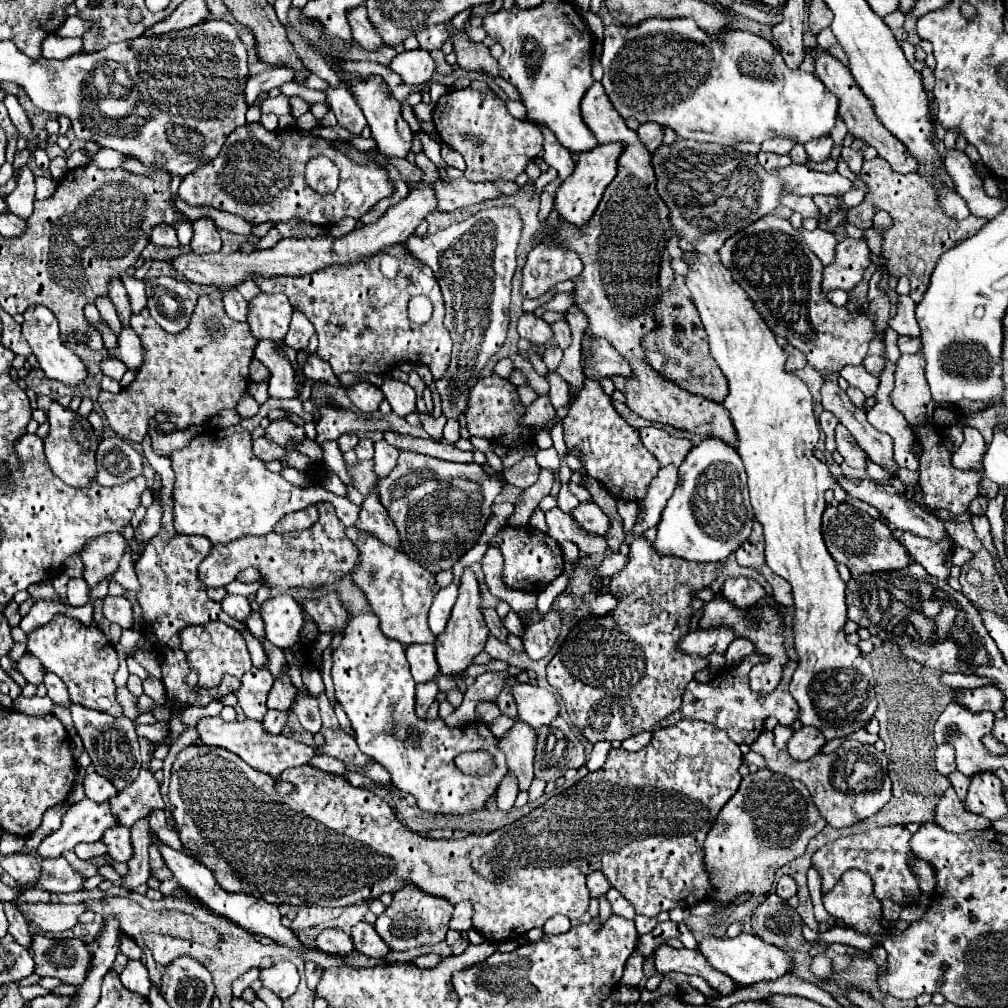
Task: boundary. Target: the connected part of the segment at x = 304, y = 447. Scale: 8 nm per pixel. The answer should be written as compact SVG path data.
M306 438L304 442L300 442L300 444L296 444L296 442L292 442L292 444L288 444L285 450L287 452L291 452L293 450L297 450L305 455L307 455L314 462L321 462L323 460L323 450L322 448L314 441Z

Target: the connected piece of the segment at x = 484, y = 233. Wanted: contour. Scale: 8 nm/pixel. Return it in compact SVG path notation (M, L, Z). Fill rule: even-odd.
M494 206L480 210L470 218L450 224L434 234L412 234L404 248L410 256L432 268L444 302L446 328L450 330L454 348L446 374L436 380L442 414L460 420L470 404L470 388L486 362L500 350L508 332L508 304L512 276L516 272L516 248L522 234L522 218L514 206Z

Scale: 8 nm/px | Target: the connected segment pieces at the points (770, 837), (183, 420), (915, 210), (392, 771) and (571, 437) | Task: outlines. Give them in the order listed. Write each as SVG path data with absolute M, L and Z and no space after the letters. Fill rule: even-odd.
M758 770L742 778L738 792L720 810L716 824L704 842L706 864L712 872L716 894L712 900L730 902L738 894L768 894L774 874L780 866L802 856L810 838L814 838L826 822L810 800L810 792L798 780Z
M220 290L202 294L198 298L192 320L188 322L188 328L182 330L180 334L162 332L162 328L152 320L148 310L140 312L138 316L132 316L130 324L132 324L132 330L142 340L144 364L136 372L136 380L128 388L122 388L118 394L100 392L100 396L98 396L98 404L106 414L108 426L118 436L122 436L130 442L142 442L152 420L156 422L158 412L164 412L166 422L174 424L176 430L186 430L192 424L208 422L214 414L218 414L224 408L236 408L238 400L242 398L242 394L246 390L248 364L252 358L252 350L256 348L256 340L254 340L254 336L250 336L250 326L246 322L236 322L230 316L226 316Z
M874 158L864 162L858 178L868 184L868 192L860 206L854 206L848 210L846 218L850 224L866 230L866 228L872 228L872 216L876 212L876 206L880 210L890 212L892 226L884 234L882 254L888 260L890 274L894 276L904 274L910 278L910 284L912 284L910 296L914 302L920 302L940 256L948 248L958 246L960 240L974 236L988 220L976 218L976 216L968 216L962 222L950 220L938 208L938 200L934 196L934 188L930 188L930 180L922 180L922 176L918 174L898 174L890 168L890 164L884 158Z
M372 612L358 614L348 622L348 626L344 630L342 646L338 646L332 652L332 680L334 680L336 700L342 704L344 712L348 714L348 718L352 722L352 730L354 730L360 750L366 756L370 756L374 762L382 764L388 770L392 784L400 792L412 794L418 800L420 810L430 812L430 814L470 816L474 812L486 810L488 802L492 802L496 798L498 784L506 774L506 754L498 748L498 738L490 732L490 728L484 722L472 722L472 724L450 728L450 726L446 726L446 722L442 718L434 718L434 720L418 718L414 712L416 682L410 676L410 668L408 668L406 656L404 656L404 646L398 640L390 640L382 634L382 630L378 626L378 618ZM478 748L486 748L488 752L494 754L496 770L488 776L462 774L456 768L454 758L460 752L478 750Z
M594 378L584 382L584 390L574 398L568 416L564 418L564 440L568 448L578 448L584 454L588 476L594 476L618 500L642 500L660 470L658 460L646 452L638 430L616 412L610 396L602 392Z

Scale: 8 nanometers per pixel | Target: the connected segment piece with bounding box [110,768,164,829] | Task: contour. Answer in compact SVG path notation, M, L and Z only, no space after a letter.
M142 768L138 780L110 799L110 808L120 826L131 828L137 820L146 818L154 808L162 808L162 796L158 790L158 782L150 770Z

